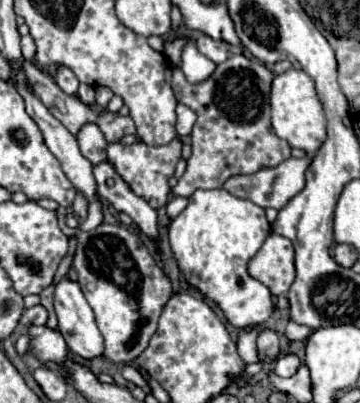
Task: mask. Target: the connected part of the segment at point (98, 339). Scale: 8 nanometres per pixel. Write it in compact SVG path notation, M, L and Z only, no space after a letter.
M65 275L53 289L53 301L59 331L63 331L71 351L83 359L103 355L103 337L79 283Z

